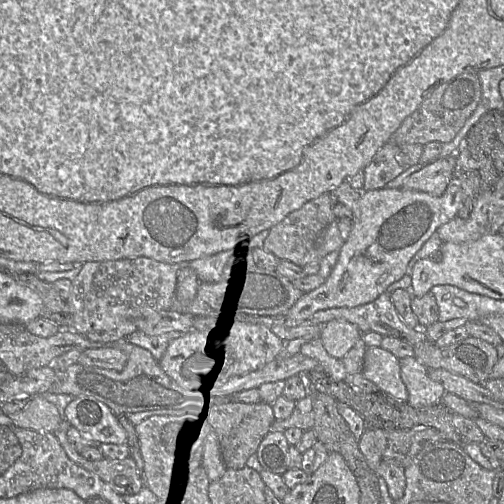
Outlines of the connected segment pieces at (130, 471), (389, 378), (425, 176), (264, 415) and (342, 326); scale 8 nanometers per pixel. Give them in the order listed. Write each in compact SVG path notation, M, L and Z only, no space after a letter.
M63 417L55 428L54 434L73 462L96 474L121 496L136 494L140 491L144 481L139 476L135 461L130 455L122 459L88 460L81 456L68 440L67 431L70 427Z
M367 347L366 353L364 355L362 374L366 379L373 382L379 388L379 391L398 401L407 402L408 391L401 378L399 359L391 352L381 347Z
M455 155L437 158L408 177L401 188L441 196L452 182L454 167Z
M240 402L222 403L207 415L211 429L215 432L223 461L230 469L242 469L250 456L255 454L263 438L270 432L275 421L272 406L263 402L247 404Z
M332 320L322 326L320 340L330 356L342 360L362 335L355 324L345 320Z

